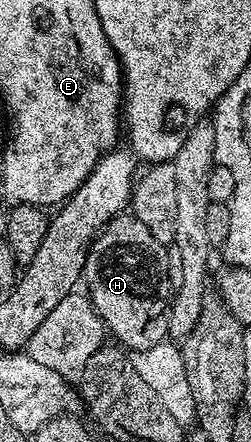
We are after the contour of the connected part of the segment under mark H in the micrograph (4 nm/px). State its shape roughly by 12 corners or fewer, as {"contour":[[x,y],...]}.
{"contour":[[134,214],[91,241],[82,275],[124,349],[168,339],[168,245]]}

